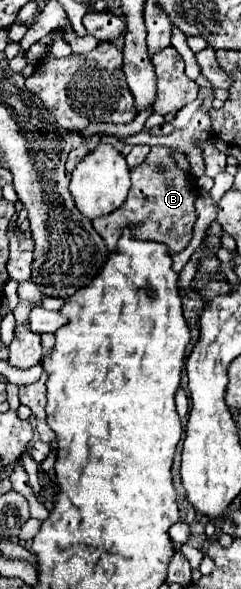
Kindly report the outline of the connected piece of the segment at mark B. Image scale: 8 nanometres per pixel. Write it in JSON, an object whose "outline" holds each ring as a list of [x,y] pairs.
{"outline":[[[152,146],[148,158],[140,166],[132,168],[132,188],[126,204],[114,210],[114,214],[98,218],[98,222],[92,224],[104,238],[110,254],[116,250],[116,242],[122,236],[122,230],[130,226],[136,240],[162,242],[168,248],[168,254],[174,256],[182,252],[192,240],[194,224],[198,218],[194,208],[196,196],[198,196],[196,182],[192,180],[190,174],[186,174],[176,166],[172,150],[166,150],[162,146]]]}

